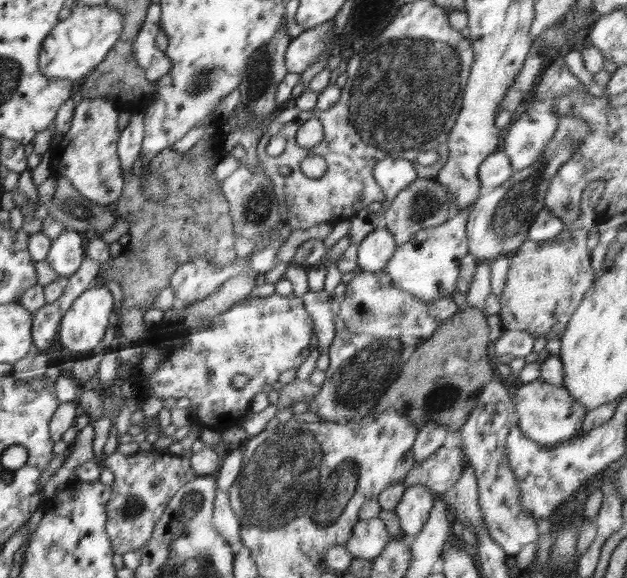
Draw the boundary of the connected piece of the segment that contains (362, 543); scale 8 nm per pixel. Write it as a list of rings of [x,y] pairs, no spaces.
[[[378,517],[357,520],[344,546],[355,558],[373,560],[383,551],[389,538],[385,522]]]

